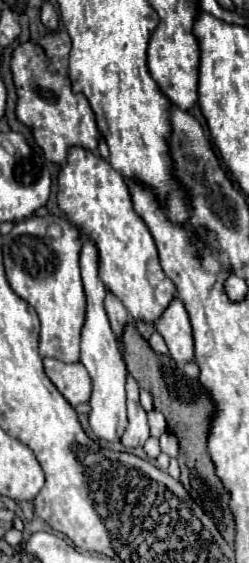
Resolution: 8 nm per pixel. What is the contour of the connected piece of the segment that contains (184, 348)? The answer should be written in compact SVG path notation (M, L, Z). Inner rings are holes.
M178 298L172 300L162 318L156 322L156 330L164 336L170 356L178 366L194 362L194 340L190 318L184 304Z

